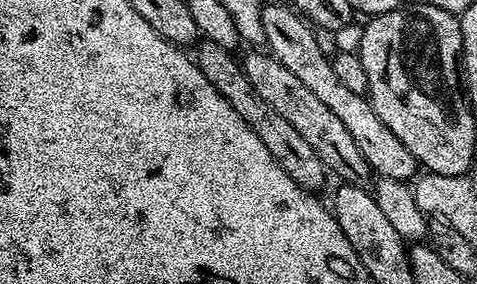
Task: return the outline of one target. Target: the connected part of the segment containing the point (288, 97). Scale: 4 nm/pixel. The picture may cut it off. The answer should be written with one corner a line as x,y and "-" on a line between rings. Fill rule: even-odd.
249,50
241,58
244,74
248,82
263,100
274,108
279,116
285,117
298,130
299,136
307,141
316,152
316,155
323,160
326,169
333,175
339,176
342,183
352,186
366,187
372,179
373,173
369,165
359,152
358,145
351,137
351,132
343,125
343,120
327,104
320,102
312,91
296,79
283,64
279,64
277,58
263,50

